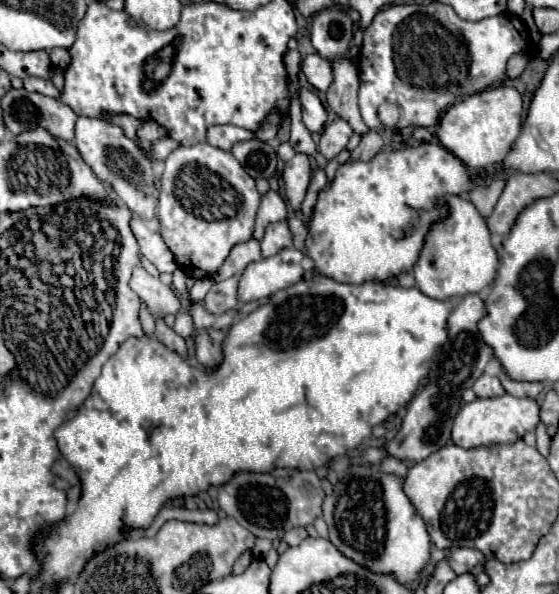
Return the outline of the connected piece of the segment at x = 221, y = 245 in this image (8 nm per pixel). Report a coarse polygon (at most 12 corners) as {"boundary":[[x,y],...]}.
{"boundary":[[180,146],[158,234],[192,278],[254,230],[260,194],[230,152]]}

